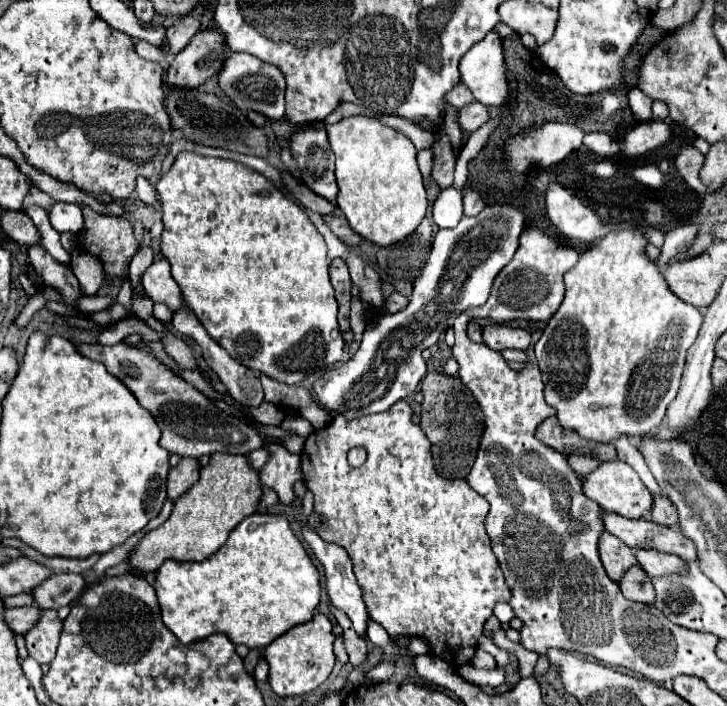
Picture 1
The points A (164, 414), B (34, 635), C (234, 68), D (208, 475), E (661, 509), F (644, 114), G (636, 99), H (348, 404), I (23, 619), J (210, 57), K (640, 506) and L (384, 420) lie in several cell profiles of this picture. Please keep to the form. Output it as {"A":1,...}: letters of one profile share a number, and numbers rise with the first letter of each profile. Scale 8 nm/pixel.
{"A":1,"B":2,"C":3,"D":4,"E":5,"F":6,"G":6,"H":7,"I":8,"J":9,"K":10,"L":11}

